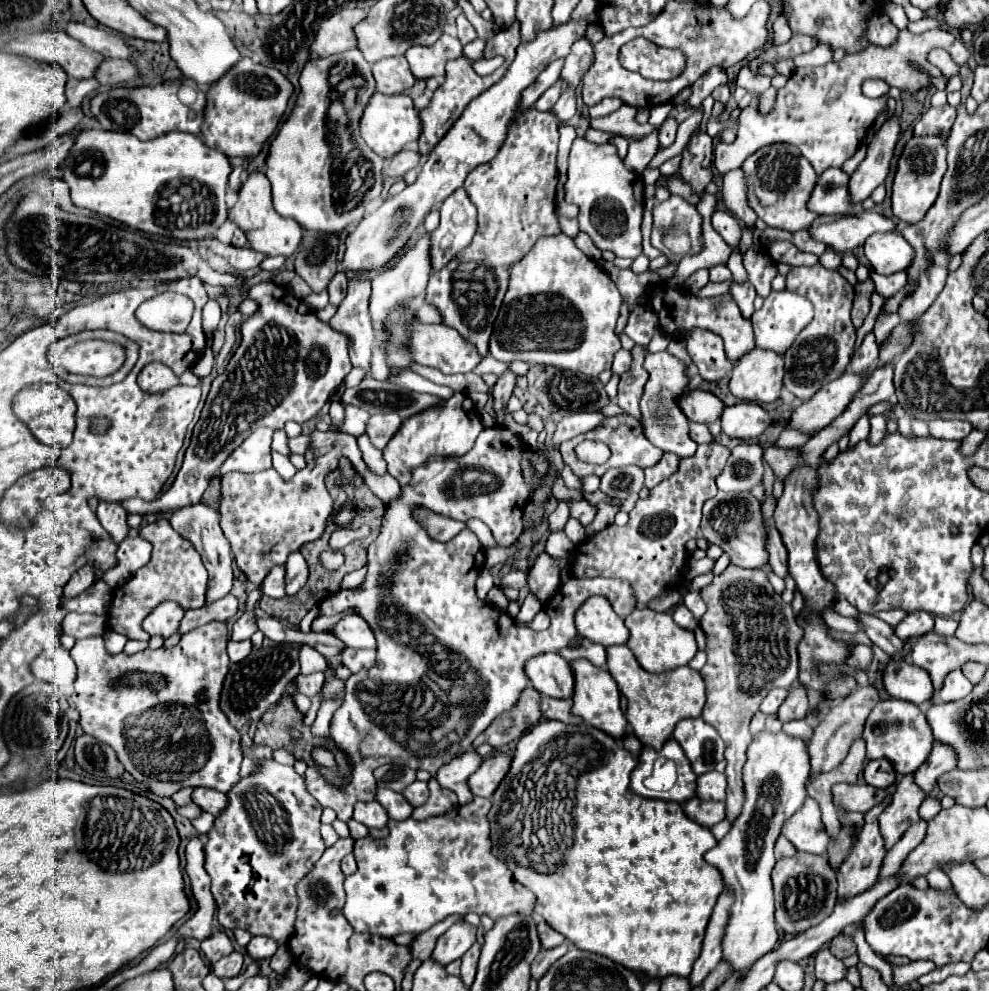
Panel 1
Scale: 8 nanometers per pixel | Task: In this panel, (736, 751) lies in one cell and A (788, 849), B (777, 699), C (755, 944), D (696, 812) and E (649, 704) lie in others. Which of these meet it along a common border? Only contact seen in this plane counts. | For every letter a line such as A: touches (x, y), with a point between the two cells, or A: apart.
A: apart
B: touches (767, 693)
C: touches (743, 780)
D: touches (726, 809)
E: touches (705, 692)

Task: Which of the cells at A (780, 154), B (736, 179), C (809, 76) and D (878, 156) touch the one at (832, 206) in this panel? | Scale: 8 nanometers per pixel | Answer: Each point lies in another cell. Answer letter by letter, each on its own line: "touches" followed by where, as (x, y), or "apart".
A: touches (810, 199)
B: apart
C: touches (829, 168)
D: touches (848, 190)

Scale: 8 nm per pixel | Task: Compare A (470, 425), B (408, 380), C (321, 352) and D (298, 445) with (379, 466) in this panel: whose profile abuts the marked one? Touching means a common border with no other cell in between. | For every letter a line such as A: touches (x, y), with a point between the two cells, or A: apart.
A: touches (385, 460)
B: apart
C: apart
D: apart

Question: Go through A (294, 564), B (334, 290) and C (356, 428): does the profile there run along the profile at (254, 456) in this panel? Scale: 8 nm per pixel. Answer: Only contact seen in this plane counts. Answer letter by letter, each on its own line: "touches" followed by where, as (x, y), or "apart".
A: apart
B: apart
C: apart

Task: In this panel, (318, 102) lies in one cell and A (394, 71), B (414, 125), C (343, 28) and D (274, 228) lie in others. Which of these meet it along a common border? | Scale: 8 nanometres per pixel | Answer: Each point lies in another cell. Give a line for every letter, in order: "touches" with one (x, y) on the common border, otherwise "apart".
A: touches (373, 77)
B: touches (362, 136)
C: touches (333, 54)
D: touches (275, 208)

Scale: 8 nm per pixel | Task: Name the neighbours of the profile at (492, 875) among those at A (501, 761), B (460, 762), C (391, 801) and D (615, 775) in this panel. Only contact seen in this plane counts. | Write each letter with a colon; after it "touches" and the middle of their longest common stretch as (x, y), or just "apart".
A: touches (482, 797)
B: touches (468, 802)
C: touches (400, 820)
D: touches (504, 862)

